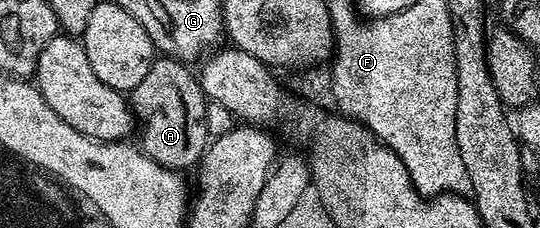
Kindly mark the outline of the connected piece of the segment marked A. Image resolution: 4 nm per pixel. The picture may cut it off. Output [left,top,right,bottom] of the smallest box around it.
[130,57,210,169]

